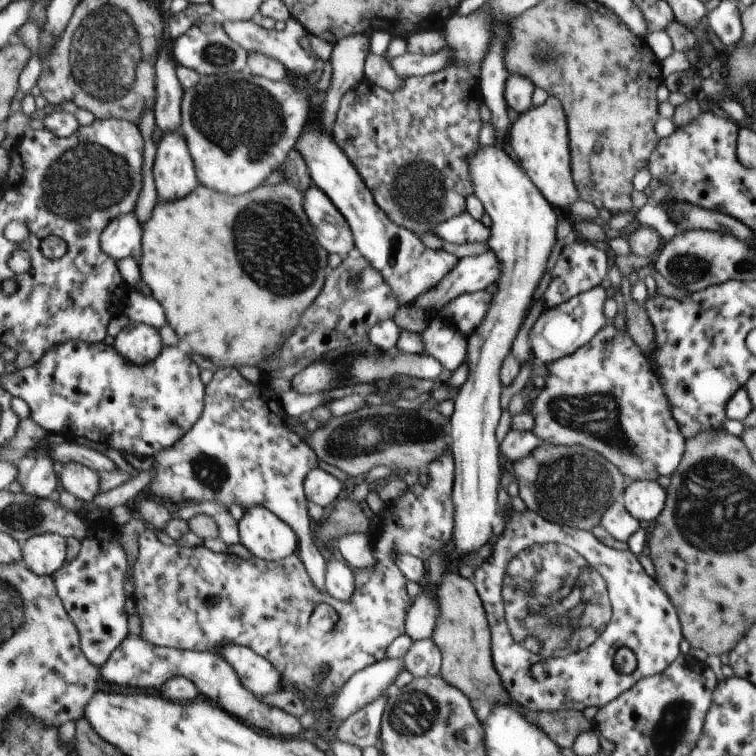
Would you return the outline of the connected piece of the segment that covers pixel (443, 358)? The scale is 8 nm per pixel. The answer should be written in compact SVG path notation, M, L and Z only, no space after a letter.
M435 317L421 332L425 354L434 354L439 364L453 372L465 360L465 340L459 340L459 334L451 323L441 317Z

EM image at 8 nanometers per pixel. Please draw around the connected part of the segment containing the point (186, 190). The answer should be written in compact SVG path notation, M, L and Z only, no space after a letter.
M181 130L163 134L158 144L154 175L161 203L184 199L200 185L194 157Z

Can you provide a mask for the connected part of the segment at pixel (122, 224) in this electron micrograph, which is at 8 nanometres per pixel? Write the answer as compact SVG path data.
M135 212L118 216L102 234L103 250L115 260L143 258L143 224Z

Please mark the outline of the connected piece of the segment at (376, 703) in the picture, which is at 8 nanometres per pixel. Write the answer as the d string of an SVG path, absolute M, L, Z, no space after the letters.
M377 697L372 703L365 705L350 714L335 730L335 741L360 748L373 746L377 748L380 720L385 708L385 697Z

